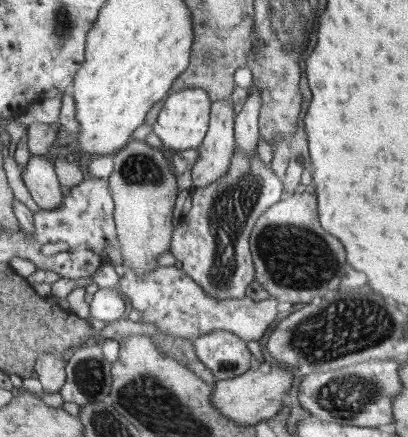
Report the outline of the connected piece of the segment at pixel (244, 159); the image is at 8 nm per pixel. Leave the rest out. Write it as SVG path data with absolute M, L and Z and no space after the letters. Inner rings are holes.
M239 148L230 171L208 187L193 188L192 207L175 227L171 253L182 263L192 279L214 299L242 299L250 283L257 279L257 267L251 251L256 222L270 206L280 202L285 181L257 155L250 160Z

